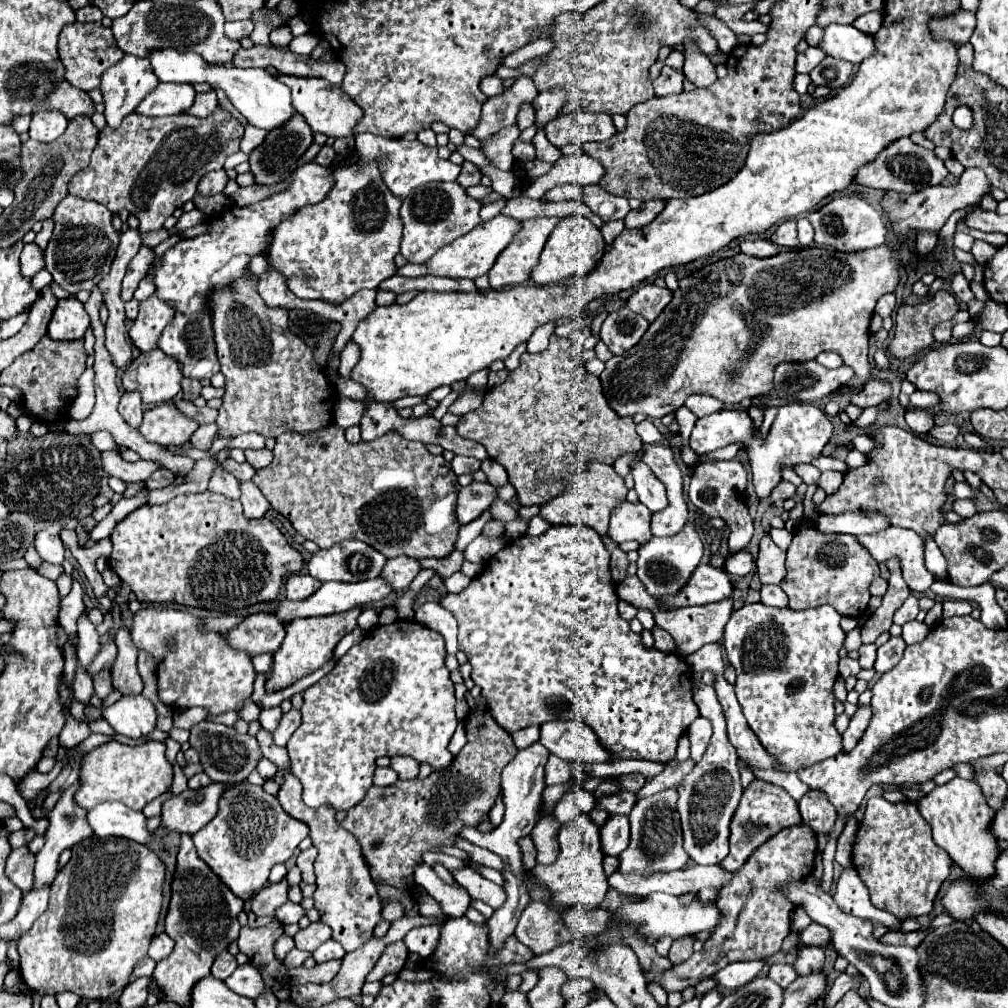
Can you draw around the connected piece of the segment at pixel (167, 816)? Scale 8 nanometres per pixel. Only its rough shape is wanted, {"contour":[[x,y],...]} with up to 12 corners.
{"contour":[[225,783],[163,803],[163,825],[197,833],[219,809]]}

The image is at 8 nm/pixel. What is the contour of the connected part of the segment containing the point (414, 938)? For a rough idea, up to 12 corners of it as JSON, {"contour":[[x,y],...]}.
{"contour":[[439,925],[415,927],[405,935],[409,953],[429,957]]}

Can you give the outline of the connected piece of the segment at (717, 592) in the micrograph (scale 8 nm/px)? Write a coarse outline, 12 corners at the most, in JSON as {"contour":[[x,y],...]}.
{"contour":[[699,565],[665,609],[707,605],[733,597],[723,569]]}

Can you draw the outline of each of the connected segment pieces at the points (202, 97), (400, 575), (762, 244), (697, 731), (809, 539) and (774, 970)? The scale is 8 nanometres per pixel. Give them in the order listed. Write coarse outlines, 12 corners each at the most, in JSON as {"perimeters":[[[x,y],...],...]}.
{"perimeters":[[[211,89],[197,93],[185,113],[193,117],[211,115],[217,95]],[[393,557],[385,563],[383,579],[395,591],[411,585],[421,571],[419,559]],[[767,239],[743,241],[743,253],[765,259],[779,253]],[[697,717],[687,729],[691,759],[697,761],[711,739],[711,725]],[[803,523],[781,589],[795,611],[859,617],[877,561]],[[775,963],[769,977],[787,987],[797,979],[797,971],[789,963]]]}

